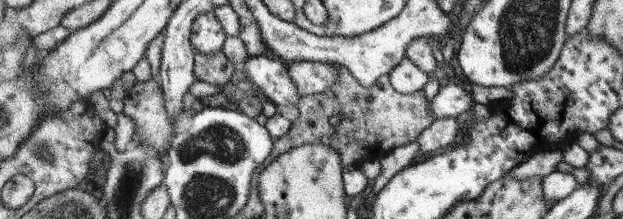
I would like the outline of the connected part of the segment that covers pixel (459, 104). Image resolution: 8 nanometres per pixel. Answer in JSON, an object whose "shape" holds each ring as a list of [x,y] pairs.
{"shape":[[[445,82],[439,86],[439,92],[433,98],[433,112],[437,118],[441,116],[457,116],[461,112],[471,110],[473,98],[469,90],[463,90],[461,86],[453,84],[453,82]]]}

